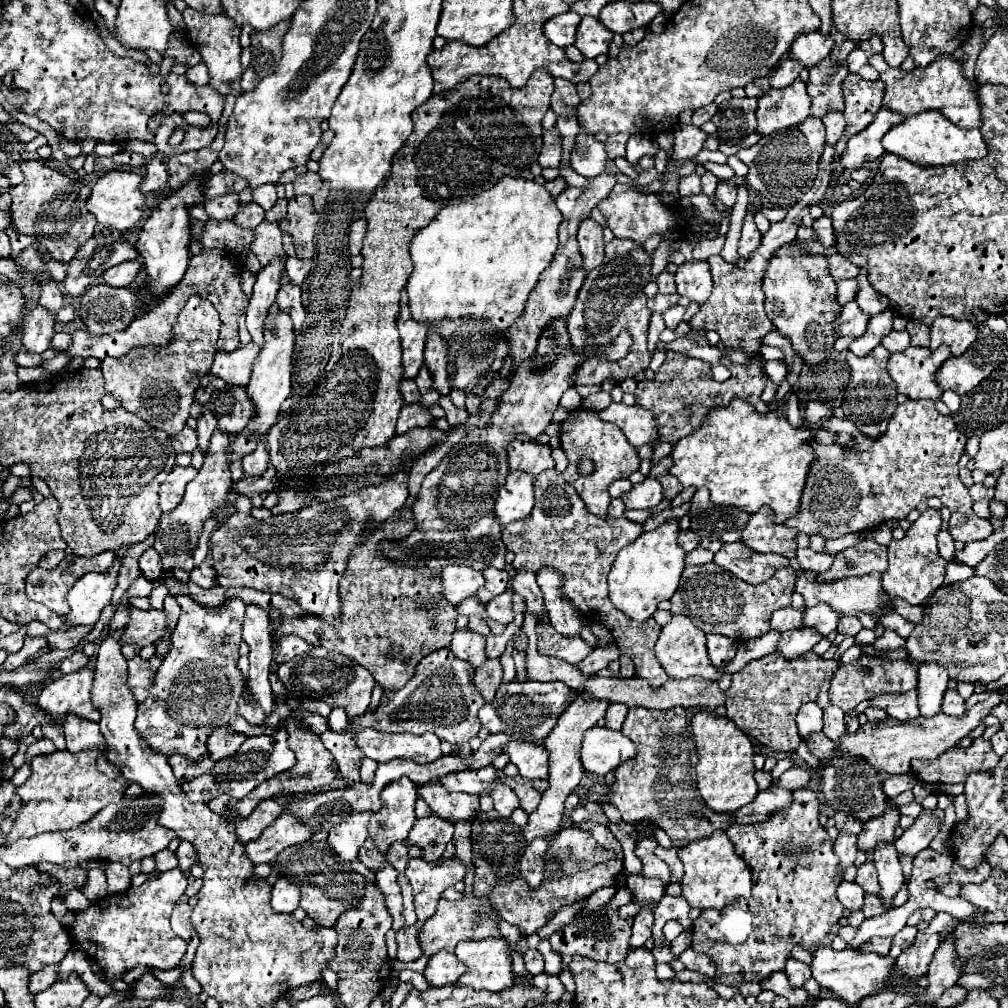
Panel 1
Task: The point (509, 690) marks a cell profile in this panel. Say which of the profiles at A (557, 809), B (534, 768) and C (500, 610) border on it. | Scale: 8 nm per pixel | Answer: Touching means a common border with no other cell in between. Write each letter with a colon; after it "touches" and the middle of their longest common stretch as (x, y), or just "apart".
A: touches (554, 725)
B: touches (518, 739)
C: apart

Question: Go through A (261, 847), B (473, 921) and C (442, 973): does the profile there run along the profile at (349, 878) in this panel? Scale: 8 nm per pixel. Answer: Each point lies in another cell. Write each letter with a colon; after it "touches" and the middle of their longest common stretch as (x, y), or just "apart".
A: touches (287, 846)
B: apart
C: apart

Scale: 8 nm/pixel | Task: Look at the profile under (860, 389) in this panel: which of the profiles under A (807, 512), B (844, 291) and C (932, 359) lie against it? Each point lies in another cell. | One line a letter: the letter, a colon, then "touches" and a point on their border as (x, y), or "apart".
A: touches (893, 412)
B: apart
C: touches (890, 375)

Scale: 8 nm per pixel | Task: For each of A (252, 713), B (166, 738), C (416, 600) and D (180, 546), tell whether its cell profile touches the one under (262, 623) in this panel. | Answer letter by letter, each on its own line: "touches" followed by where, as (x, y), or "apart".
A: touches (257, 706)
B: touches (243, 622)
C: touches (258, 607)
D: apart

